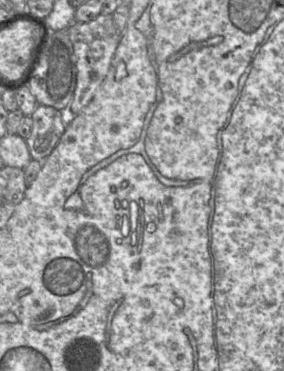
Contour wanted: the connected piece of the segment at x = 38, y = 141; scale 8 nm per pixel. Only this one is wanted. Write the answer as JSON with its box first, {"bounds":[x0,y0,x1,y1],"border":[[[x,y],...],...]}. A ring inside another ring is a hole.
{"bounds":[26,105,66,162],"border":[[[38,105],[31,115],[33,127],[26,143],[33,160],[43,162],[57,146],[66,126],[61,111]]]}

